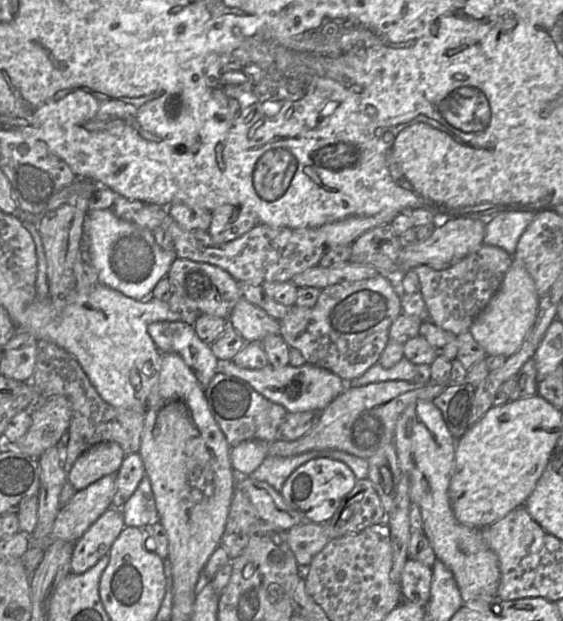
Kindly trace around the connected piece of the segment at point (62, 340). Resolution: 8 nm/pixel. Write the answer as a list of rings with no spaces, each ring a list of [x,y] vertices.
[[[98,283],[88,292],[75,289],[55,304],[49,298],[36,298],[19,318],[16,333],[29,333],[38,341],[46,340],[71,354],[80,364],[91,384],[103,401],[117,408],[145,413],[148,396],[158,381],[161,353],[148,334],[148,326],[158,321],[179,321],[180,314],[171,311],[167,302],[150,297],[146,302],[136,301]]]

